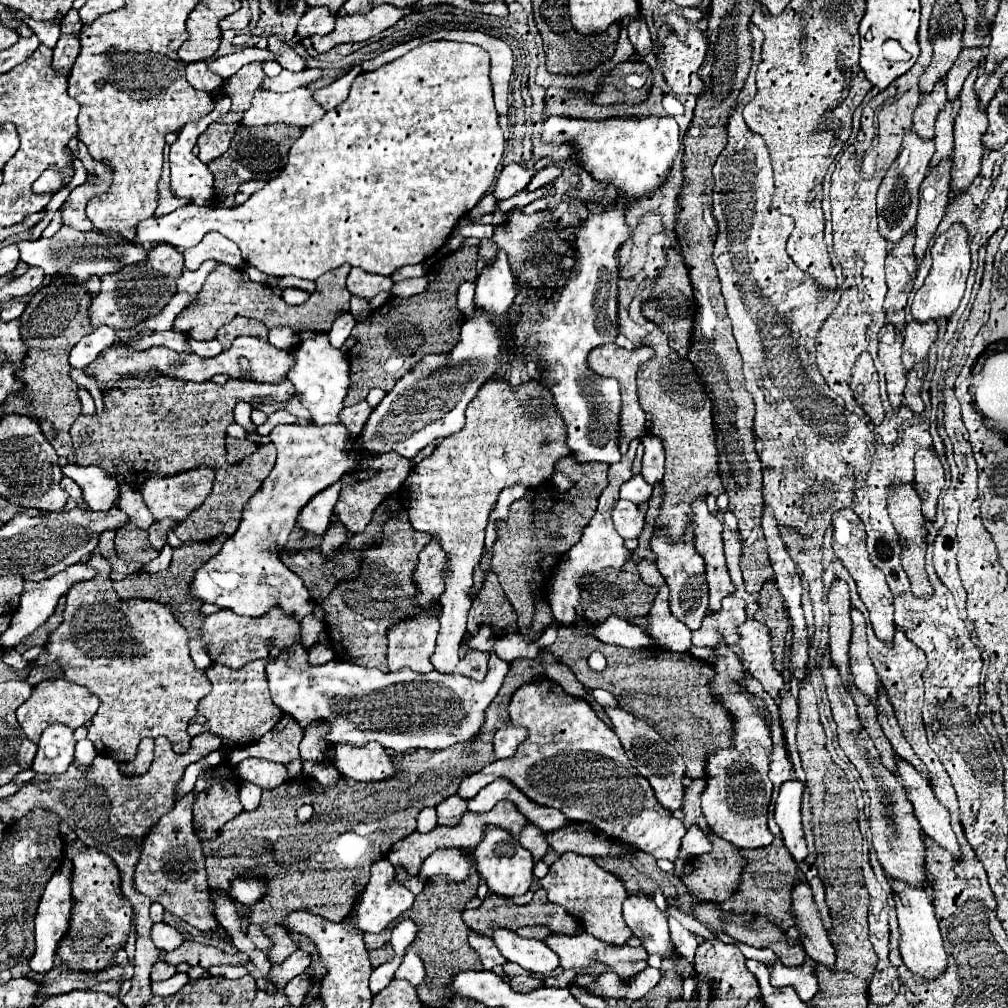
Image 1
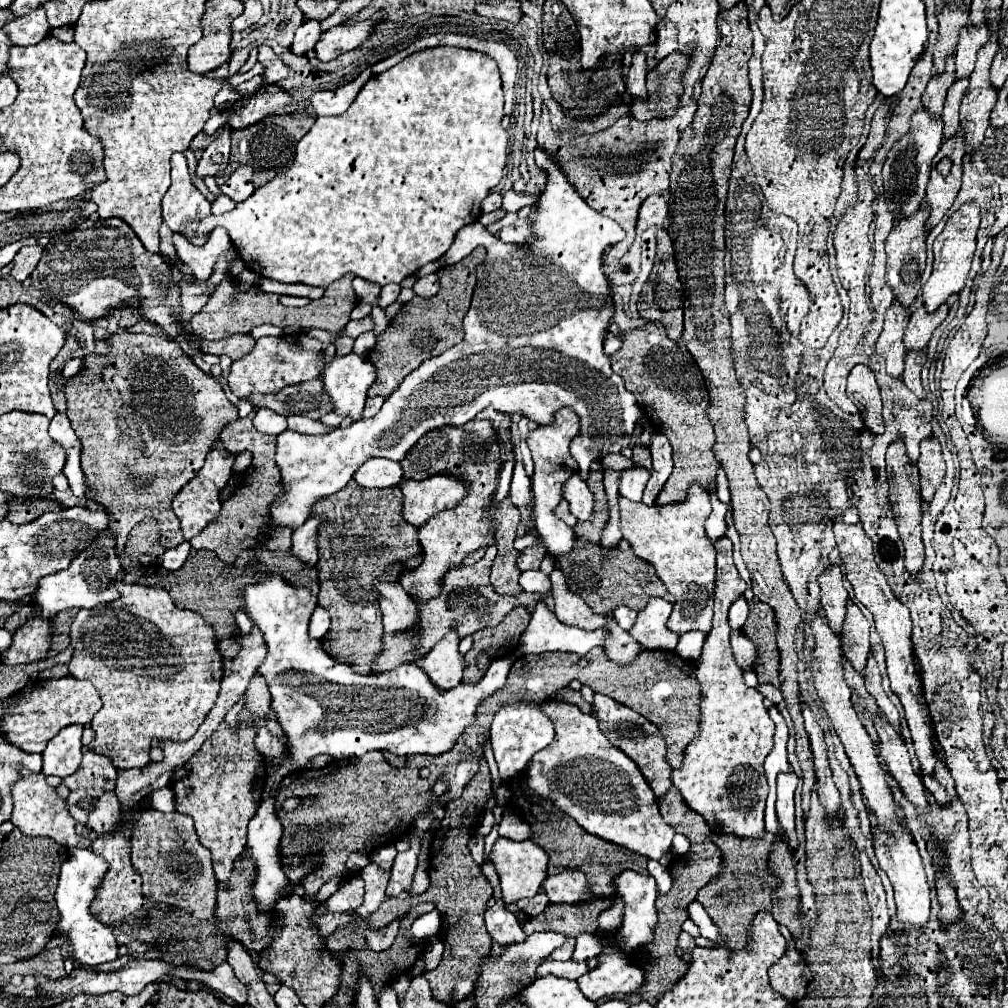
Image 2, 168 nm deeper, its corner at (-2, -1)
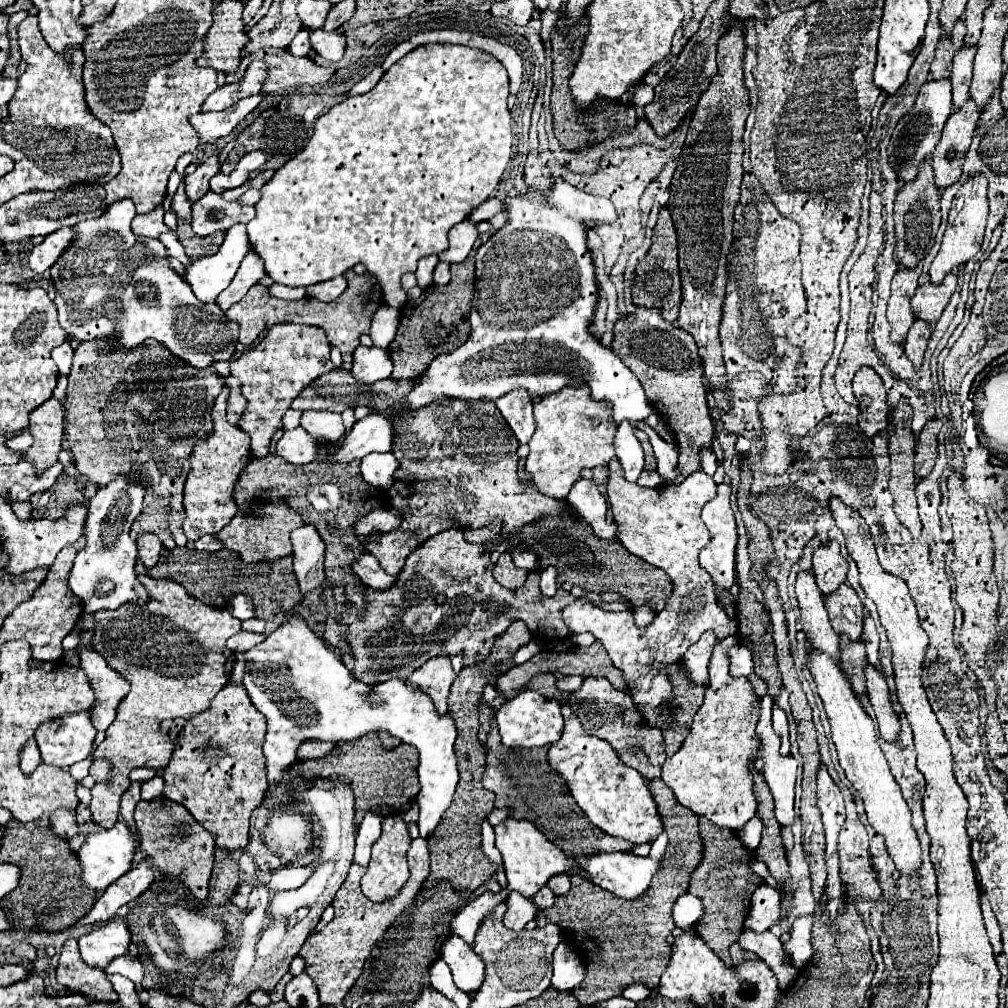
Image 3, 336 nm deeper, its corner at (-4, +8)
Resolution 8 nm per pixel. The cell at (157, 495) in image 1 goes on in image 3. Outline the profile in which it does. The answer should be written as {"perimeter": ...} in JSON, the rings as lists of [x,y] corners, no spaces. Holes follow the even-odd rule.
{"perimeter":[[[224,380],[224,388],[222,388],[222,392],[216,398],[214,408],[212,408],[214,430],[206,440],[200,440],[190,454],[192,470],[188,474],[186,488],[184,488],[184,510],[186,510],[184,534],[192,542],[202,538],[204,534],[220,532],[236,516],[238,506],[234,502],[232,488],[236,486],[240,472],[252,462],[250,436],[244,430],[240,430],[238,426],[232,426],[226,422],[228,396],[230,396],[230,386]]]}

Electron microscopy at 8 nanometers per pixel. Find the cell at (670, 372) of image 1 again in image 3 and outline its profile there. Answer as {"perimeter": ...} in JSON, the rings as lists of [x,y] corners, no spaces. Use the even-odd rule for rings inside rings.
{"perimeter":[[[638,306],[632,314],[620,318],[614,324],[612,352],[640,380],[654,410],[670,420],[670,426],[676,434],[676,444],[680,446],[678,468],[682,474],[676,480],[668,482],[680,484],[686,476],[700,470],[698,452],[700,448],[710,448],[710,442],[714,438],[714,426],[706,406],[704,368],[694,338],[676,324],[666,322],[660,310]]]}

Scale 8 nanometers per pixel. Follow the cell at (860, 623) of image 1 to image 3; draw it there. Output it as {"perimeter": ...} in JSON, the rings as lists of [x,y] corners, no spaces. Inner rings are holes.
{"perimeter":[[[840,584],[840,588],[824,596],[824,606],[830,616],[830,624],[838,634],[848,634],[850,640],[858,640],[862,634],[864,606],[854,588]]]}

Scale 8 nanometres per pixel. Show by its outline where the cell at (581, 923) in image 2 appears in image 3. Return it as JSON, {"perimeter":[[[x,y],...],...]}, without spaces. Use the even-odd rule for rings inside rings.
{"perimeter":[[[662,778],[650,780],[650,792],[652,792],[656,808],[660,812],[664,832],[668,834],[668,848],[664,852],[664,858],[660,862],[656,876],[652,878],[648,892],[644,896],[638,896],[636,900],[624,900],[624,898],[618,898],[616,894],[612,894],[608,890],[602,890],[600,886],[592,884],[590,880],[580,878],[578,874],[572,874],[570,876],[570,880],[572,880],[570,892],[564,896],[556,896],[554,906],[540,910],[540,914],[536,916],[538,926],[546,926],[550,922],[556,924],[566,934],[568,946],[574,948],[574,952],[578,952],[580,960],[584,962],[586,976],[584,976],[582,984],[574,990],[574,994],[578,996],[578,1002],[582,1006],[592,1006],[596,1002],[604,1002],[604,1000],[610,1000],[614,996],[620,996],[626,986],[636,984],[636,982],[644,982],[650,988],[658,988],[660,976],[666,970],[668,960],[670,960],[670,944],[666,942],[666,936],[670,936],[670,932],[674,928],[672,906],[674,906],[676,898],[686,892],[690,874],[694,872],[696,864],[702,858],[702,840],[698,834],[698,816],[676,802],[672,790],[668,790],[666,784],[662,784]]]}

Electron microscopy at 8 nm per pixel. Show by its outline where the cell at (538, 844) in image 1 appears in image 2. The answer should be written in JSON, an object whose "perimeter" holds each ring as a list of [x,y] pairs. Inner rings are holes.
{"perimeter":[[[516,815],[504,817],[500,821],[500,825],[498,825],[498,833],[502,837],[506,837],[506,839],[512,839],[512,841],[526,841],[526,839],[530,839],[528,825],[520,817],[516,817]]]}

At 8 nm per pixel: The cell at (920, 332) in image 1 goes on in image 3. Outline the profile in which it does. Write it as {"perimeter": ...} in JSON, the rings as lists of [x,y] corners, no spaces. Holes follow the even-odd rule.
{"perimeter":[[[950,272],[942,284],[930,284],[930,282],[920,284],[914,296],[910,298],[914,316],[926,320],[928,324],[934,324],[940,318],[946,304],[950,302],[952,292],[956,290],[956,280],[958,276]]]}

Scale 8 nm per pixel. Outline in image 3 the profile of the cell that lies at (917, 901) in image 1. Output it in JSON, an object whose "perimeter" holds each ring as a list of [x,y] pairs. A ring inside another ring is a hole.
{"perimeter":[[[808,646],[808,670],[816,682],[816,690],[824,702],[830,726],[832,726],[832,740],[838,750],[840,766],[846,774],[846,778],[852,782],[860,798],[866,806],[866,816],[872,828],[880,832],[886,838],[888,852],[896,864],[896,868],[906,876],[918,876],[920,868],[920,842],[916,838],[916,832],[912,828],[912,814],[902,798],[900,786],[896,784],[894,776],[890,774],[888,762],[880,750],[880,744],[876,740],[874,722],[862,708],[860,700],[856,698],[852,686],[848,684],[848,678],[840,670],[838,662],[828,658],[824,652],[816,652],[816,648]]]}

